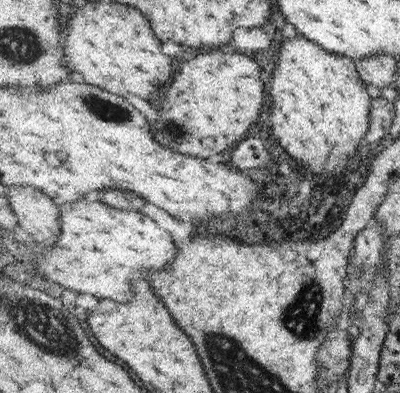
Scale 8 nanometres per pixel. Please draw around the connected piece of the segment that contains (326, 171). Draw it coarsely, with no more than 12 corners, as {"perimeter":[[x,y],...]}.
{"perimeter":[[303,35],[268,64],[273,134],[343,178],[371,126],[355,60]]}

